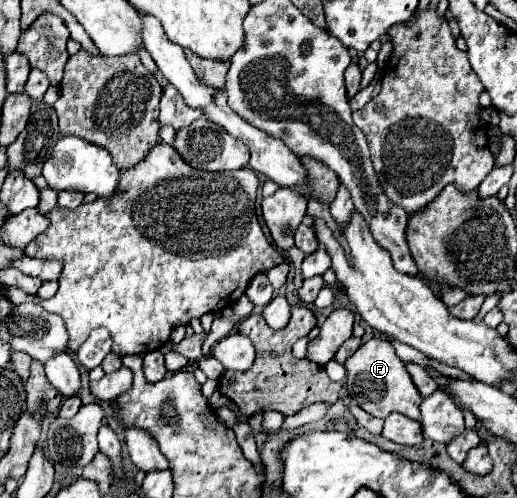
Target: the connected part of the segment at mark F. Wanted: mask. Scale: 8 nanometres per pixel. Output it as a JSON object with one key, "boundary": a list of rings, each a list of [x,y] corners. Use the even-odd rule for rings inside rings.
{"boundary":[[[372,338],[364,342],[346,362],[346,390],[352,396],[352,400],[366,410],[368,414],[376,418],[386,418],[390,412],[406,414],[412,420],[420,418],[420,402],[422,396],[418,388],[414,388],[414,382],[410,374],[406,372],[404,362],[396,356],[392,344],[382,338]]]}

